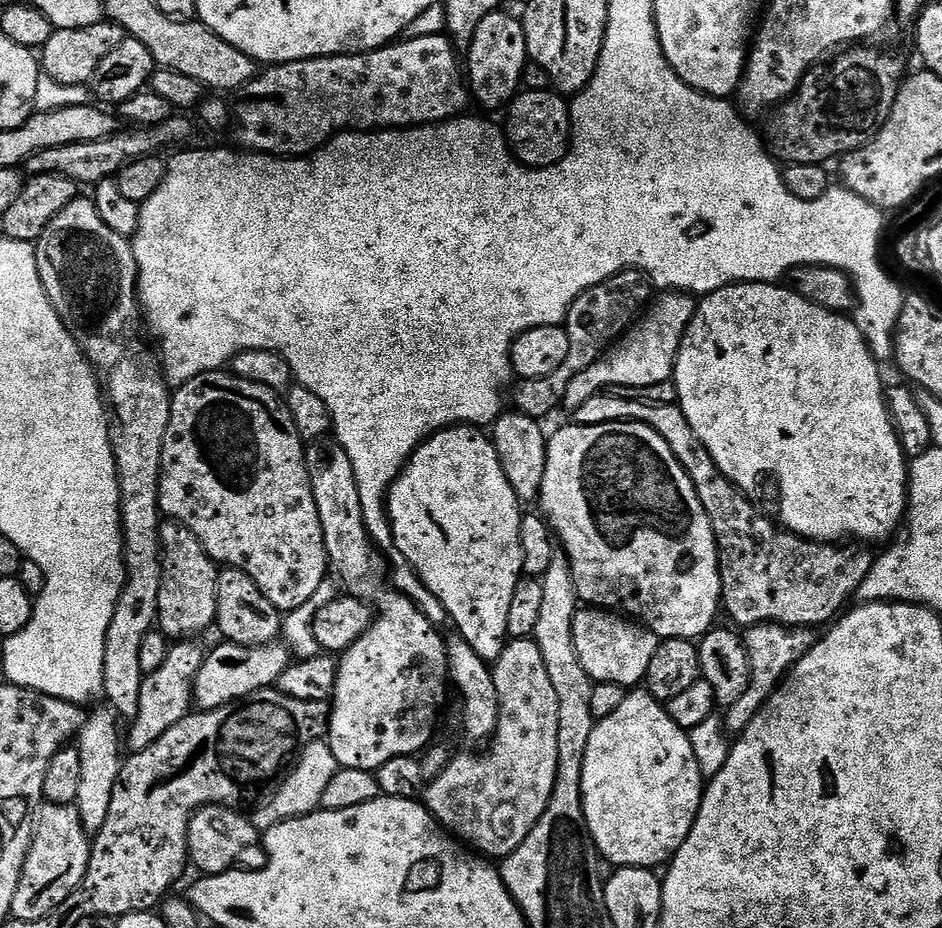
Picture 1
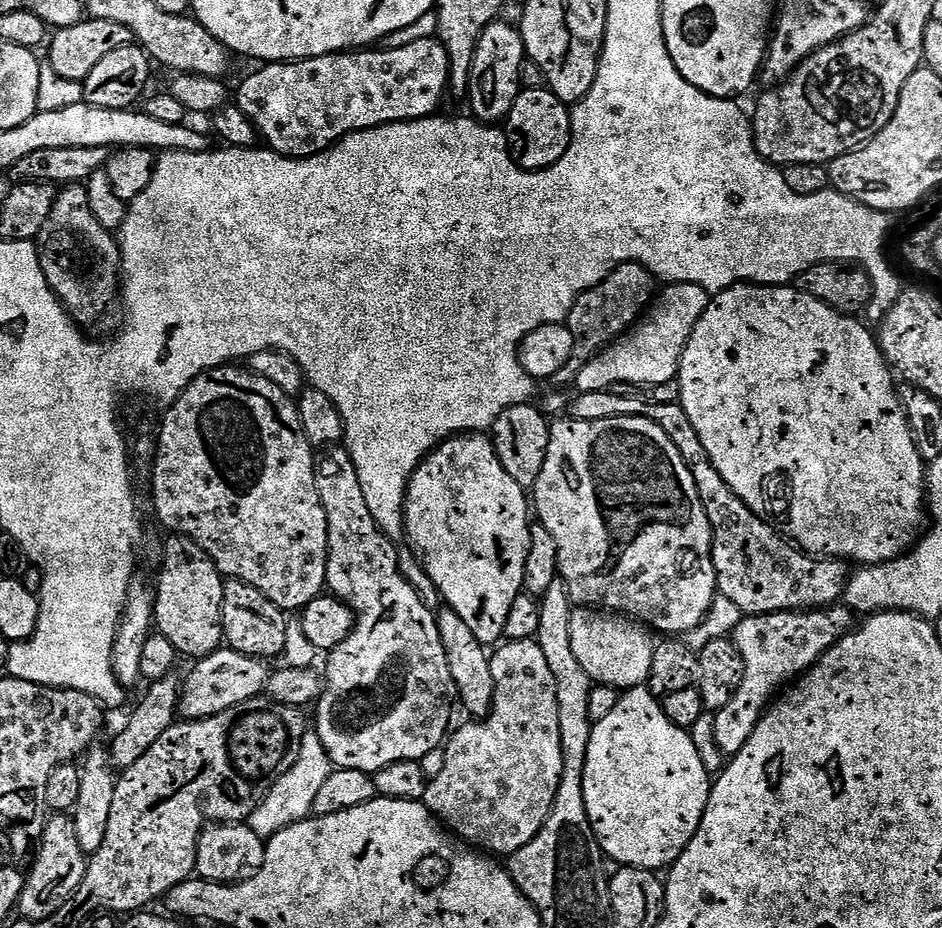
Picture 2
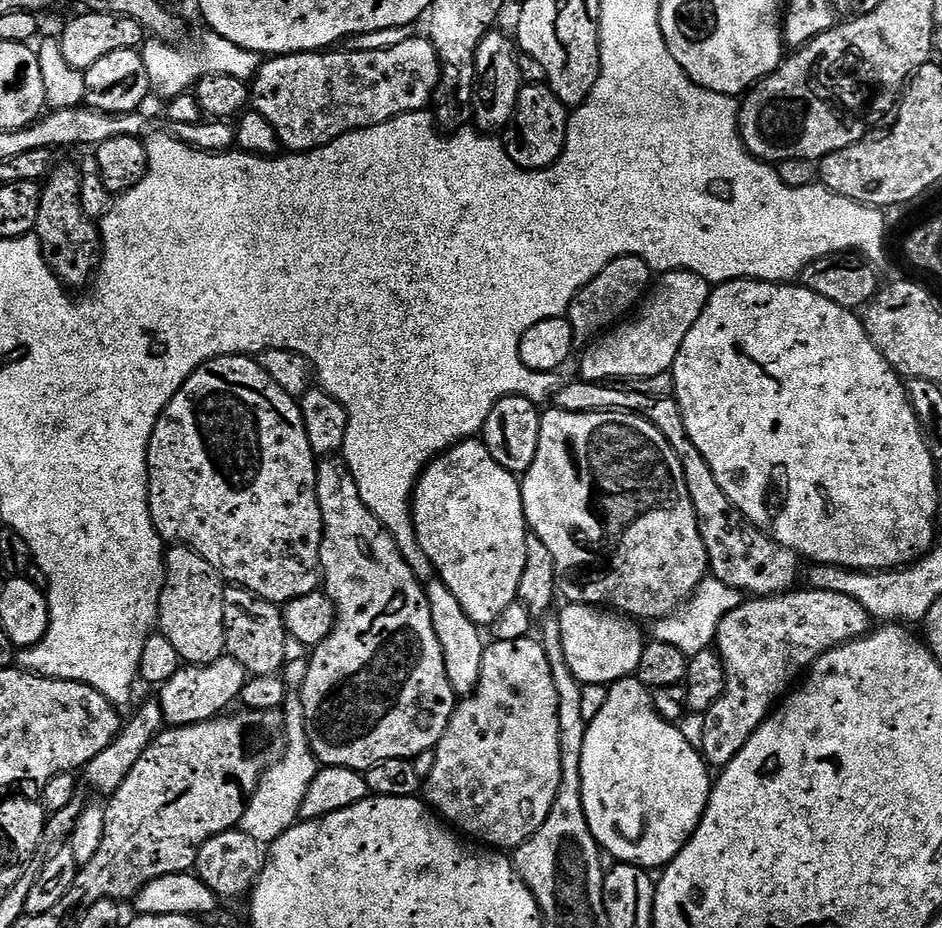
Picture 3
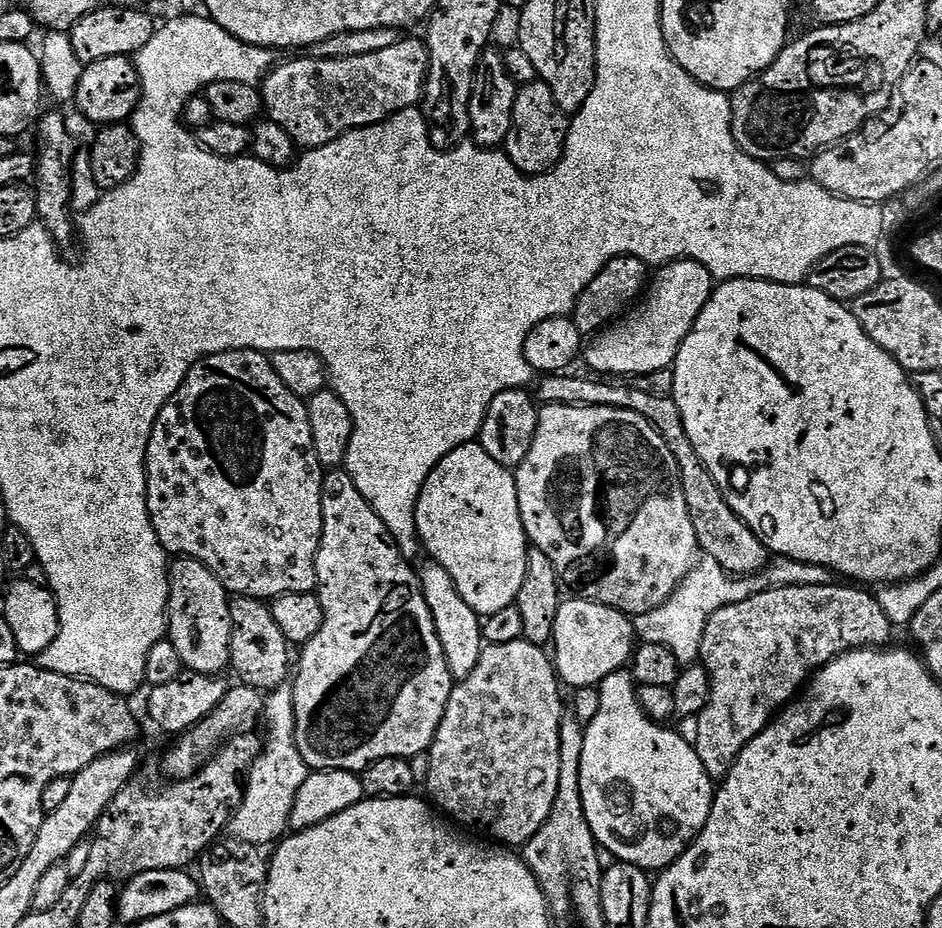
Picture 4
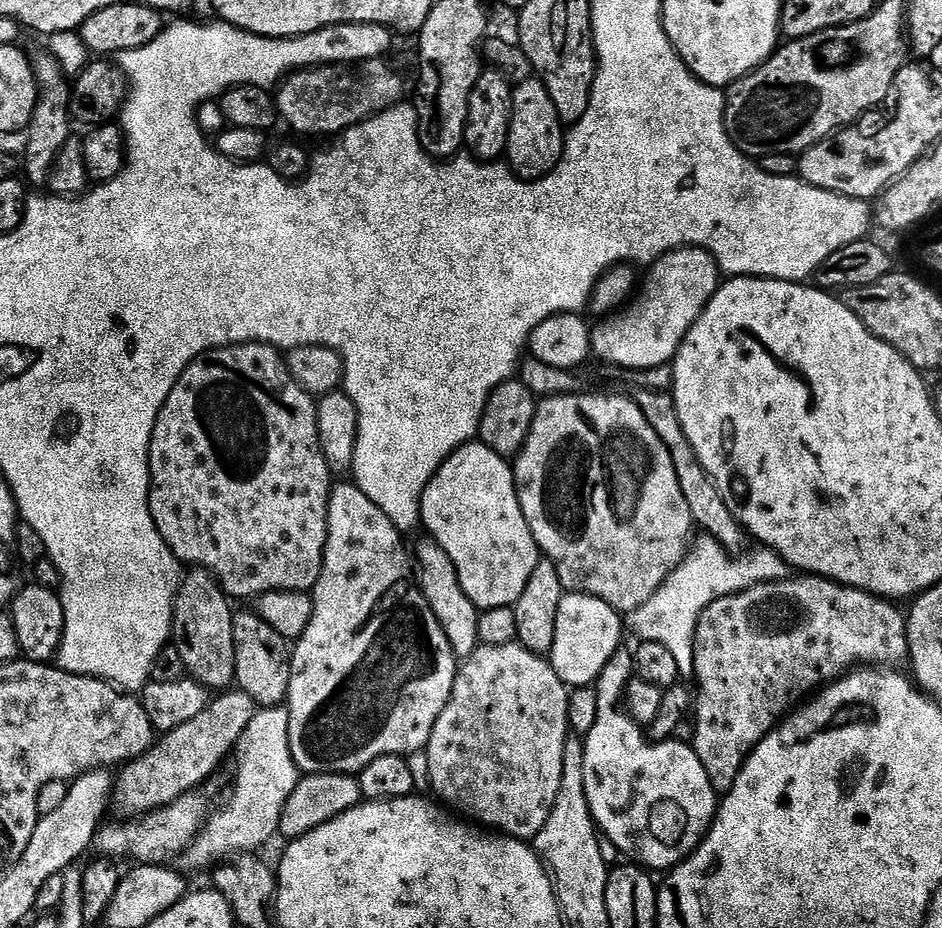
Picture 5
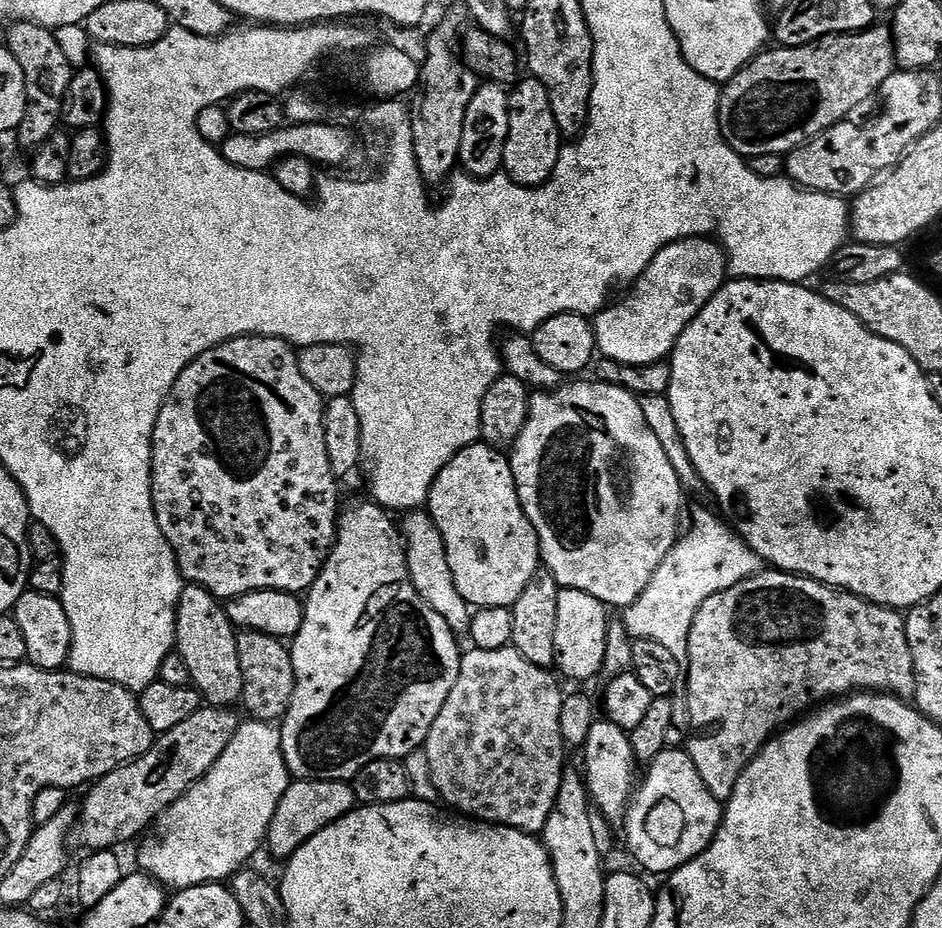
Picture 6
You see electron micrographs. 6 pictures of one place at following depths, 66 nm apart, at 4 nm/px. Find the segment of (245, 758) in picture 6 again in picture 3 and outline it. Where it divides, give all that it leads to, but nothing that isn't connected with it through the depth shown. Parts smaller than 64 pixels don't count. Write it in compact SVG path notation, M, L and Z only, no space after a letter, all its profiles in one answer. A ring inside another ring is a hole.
M299 675L287 677L289 689L282 705L284 714L284 731L288 738L288 745L284 748L284 756L270 765L265 771L256 793L247 797L244 806L244 817L240 819L239 831L250 834L262 846L271 846L278 837L286 834L300 820L302 798L306 798L306 790L310 790L310 782L314 782L318 771L318 761L312 754L312 747L308 741L306 718L299 689L302 683Z

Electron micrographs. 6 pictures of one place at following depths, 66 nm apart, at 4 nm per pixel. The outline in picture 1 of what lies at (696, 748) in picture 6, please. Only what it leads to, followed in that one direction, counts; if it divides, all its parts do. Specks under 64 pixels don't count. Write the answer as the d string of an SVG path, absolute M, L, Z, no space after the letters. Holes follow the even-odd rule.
M753 624L743 633L744 644L750 654L752 678L746 694L734 702L724 713L724 726L729 733L739 734L758 714L758 710L768 701L769 696L781 687L782 681L792 671L797 662L807 654L818 639L811 627L790 628L783 624Z

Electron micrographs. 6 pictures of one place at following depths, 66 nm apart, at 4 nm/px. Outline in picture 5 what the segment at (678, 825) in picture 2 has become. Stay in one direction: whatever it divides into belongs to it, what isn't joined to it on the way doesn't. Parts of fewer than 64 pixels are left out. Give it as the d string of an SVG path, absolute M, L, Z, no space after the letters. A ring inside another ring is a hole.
M621 650L614 654L614 658L610 658L606 670L602 670L602 674L596 679L594 687L598 694L598 722L594 722L594 730L590 730L584 740L588 805L592 807L592 819L596 821L599 831L608 836L621 857L633 856L637 865L648 870L671 870L692 855L692 851L704 841L705 834L716 818L718 793L714 786L710 786L710 778L706 778L706 770L691 743L679 744L679 739L673 738L653 744L645 729L632 721L622 707L622 701L628 690L628 681L633 676L632 652ZM624 783L628 783L628 788L632 791L632 804L626 805L620 812L619 802L608 800L608 791Z

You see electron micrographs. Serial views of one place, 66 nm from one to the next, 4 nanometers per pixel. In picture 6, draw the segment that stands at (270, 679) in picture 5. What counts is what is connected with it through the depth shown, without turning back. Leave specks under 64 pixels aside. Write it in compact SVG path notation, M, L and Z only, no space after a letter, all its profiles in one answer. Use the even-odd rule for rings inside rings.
M254 630L237 631L238 658L242 662L242 708L253 720L283 721L294 698L296 675L289 645L281 637Z

